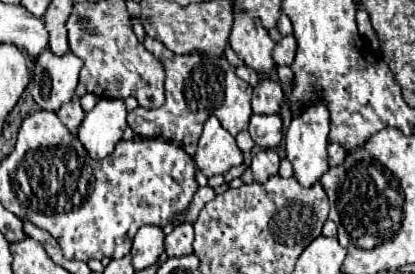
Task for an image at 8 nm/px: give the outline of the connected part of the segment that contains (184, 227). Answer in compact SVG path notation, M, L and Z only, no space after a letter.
M179 224L165 238L167 256L185 256L193 252L193 224Z

